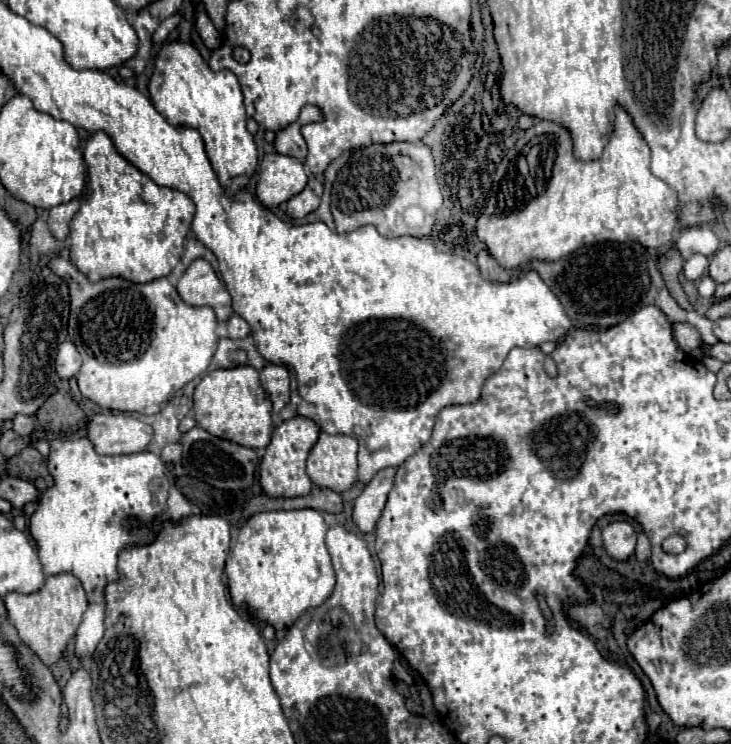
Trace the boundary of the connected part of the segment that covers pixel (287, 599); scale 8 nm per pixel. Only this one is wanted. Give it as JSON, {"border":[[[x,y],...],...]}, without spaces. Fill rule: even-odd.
{"border":[[[312,508],[276,510],[254,514],[238,534],[226,559],[227,588],[237,608],[246,606],[251,614],[278,628],[290,628],[306,610],[318,608],[334,590],[336,574],[324,538],[328,524]]]}

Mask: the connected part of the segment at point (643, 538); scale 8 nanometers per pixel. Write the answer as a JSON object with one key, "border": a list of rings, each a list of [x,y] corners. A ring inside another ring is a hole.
{"border":[[[640,532],[640,534],[638,534],[636,558],[638,558],[640,562],[644,562],[644,560],[648,560],[648,558],[650,558],[650,540],[648,540],[648,536],[646,536],[644,532]]]}

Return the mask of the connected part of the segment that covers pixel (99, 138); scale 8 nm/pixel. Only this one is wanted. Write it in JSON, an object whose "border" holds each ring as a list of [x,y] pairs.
{"border":[[[94,132],[84,148],[90,172],[84,202],[70,222],[70,260],[92,282],[120,276],[130,282],[164,278],[180,262],[184,240],[194,218],[194,202],[172,188],[158,186],[124,156],[120,156],[106,132]]]}

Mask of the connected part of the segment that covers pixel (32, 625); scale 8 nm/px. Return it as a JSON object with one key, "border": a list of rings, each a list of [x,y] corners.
{"border":[[[58,574],[46,580],[46,586],[34,594],[8,594],[4,598],[8,620],[16,628],[20,640],[46,664],[52,666],[58,662],[74,636],[78,624],[82,622],[82,614],[86,612],[86,594],[80,580],[72,574]]]}

